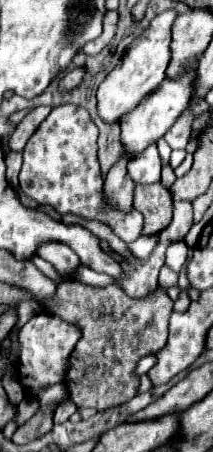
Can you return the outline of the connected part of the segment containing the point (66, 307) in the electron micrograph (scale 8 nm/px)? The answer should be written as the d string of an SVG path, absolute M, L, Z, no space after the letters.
M66 281L56 289L56 303L42 305L56 307L52 315L82 329L82 339L68 357L64 377L68 391L66 399L76 403L76 407L106 411L138 395L140 377L134 369L142 357L156 353L166 345L168 319L172 315L174 301L160 291L150 293L146 299L130 299L116 282L98 289L80 281Z

